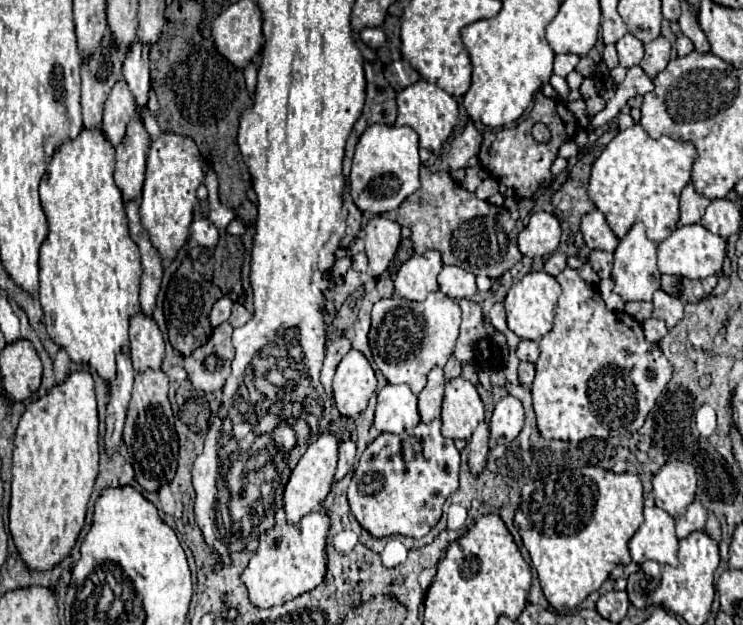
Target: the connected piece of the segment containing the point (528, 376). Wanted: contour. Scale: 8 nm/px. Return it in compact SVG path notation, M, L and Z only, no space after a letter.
M521 362L519 364L519 380L523 386L531 386L533 384L533 378L535 378L535 366L529 364L529 362Z

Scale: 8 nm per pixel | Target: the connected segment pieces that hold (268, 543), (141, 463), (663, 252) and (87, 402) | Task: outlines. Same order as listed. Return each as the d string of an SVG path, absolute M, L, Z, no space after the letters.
M283 510L275 512L275 526L259 534L259 548L251 554L249 564L241 574L241 582L247 586L249 602L257 608L281 606L315 586L325 578L325 542L329 532L329 518L323 512L311 512L297 524L287 524Z
M147 368L145 372L139 372L135 376L133 394L127 408L127 420L123 430L127 460L131 462L135 470L135 480L149 492L159 490L161 484L169 484L177 468L179 444L177 444L175 426L173 426L171 404L167 400L167 388L169 388L169 380L163 370Z
M691 224L691 226L677 228L669 238L665 238L657 246L657 250L659 250L661 274L673 274L673 276L685 276L685 278L707 278L721 270L721 264L727 254L727 242L725 238L709 232L701 224Z
M87 370L71 372L63 384L27 404L13 450L13 494L9 530L13 542L33 570L49 570L69 556L83 528L87 502L99 464L99 418L93 376Z

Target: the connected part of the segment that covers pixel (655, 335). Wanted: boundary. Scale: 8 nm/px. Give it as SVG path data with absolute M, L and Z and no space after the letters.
M649 318L643 322L643 332L649 342L659 342L667 334L667 326L655 318Z

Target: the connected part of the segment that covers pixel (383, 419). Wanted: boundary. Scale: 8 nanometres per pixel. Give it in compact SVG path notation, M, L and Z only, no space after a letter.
M387 384L377 394L375 408L375 430L401 434L409 432L419 424L417 396L409 390L407 384Z

